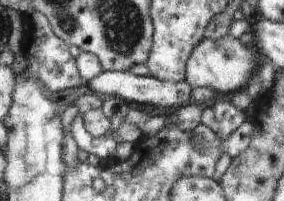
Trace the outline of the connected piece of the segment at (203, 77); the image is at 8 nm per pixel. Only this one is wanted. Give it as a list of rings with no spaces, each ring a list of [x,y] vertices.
[[[225,35],[220,39],[203,38],[191,51],[186,62],[186,81],[196,88],[207,86],[213,88],[215,92],[232,96],[239,90],[246,89],[248,82],[254,75],[255,70],[259,70],[257,63],[259,52],[252,44],[243,45],[239,39],[234,39],[231,35]]]

